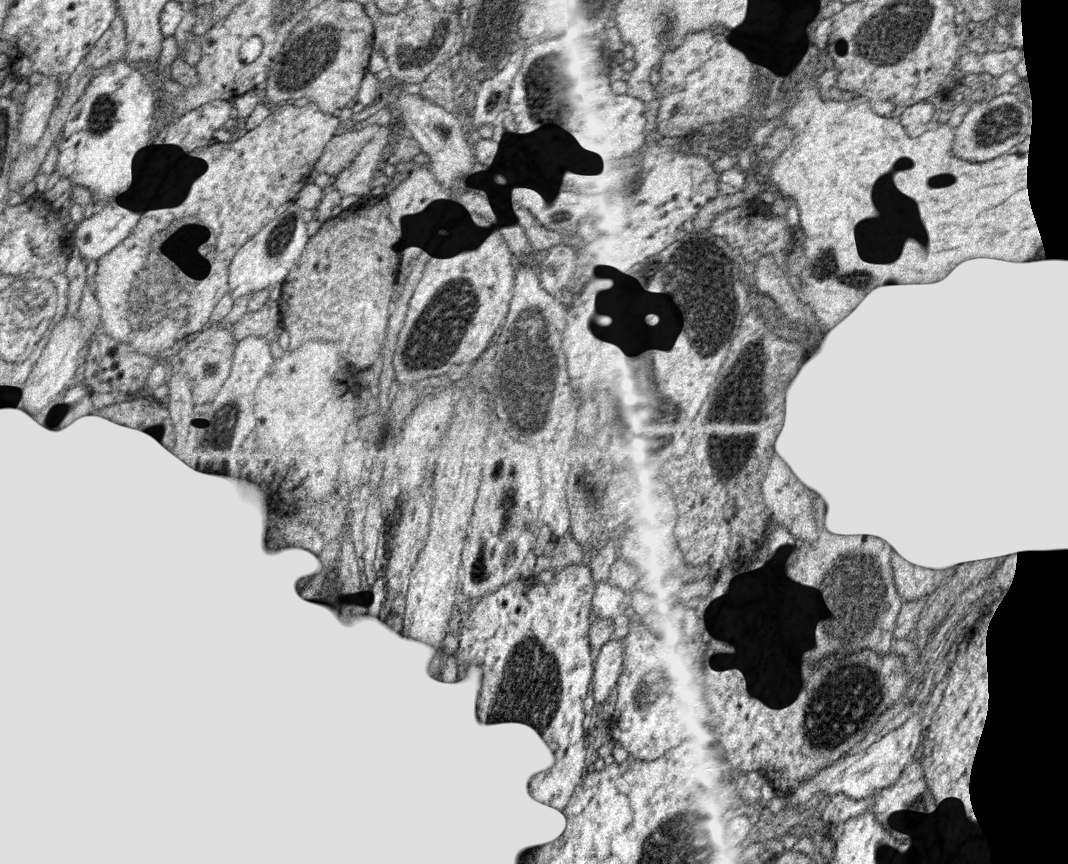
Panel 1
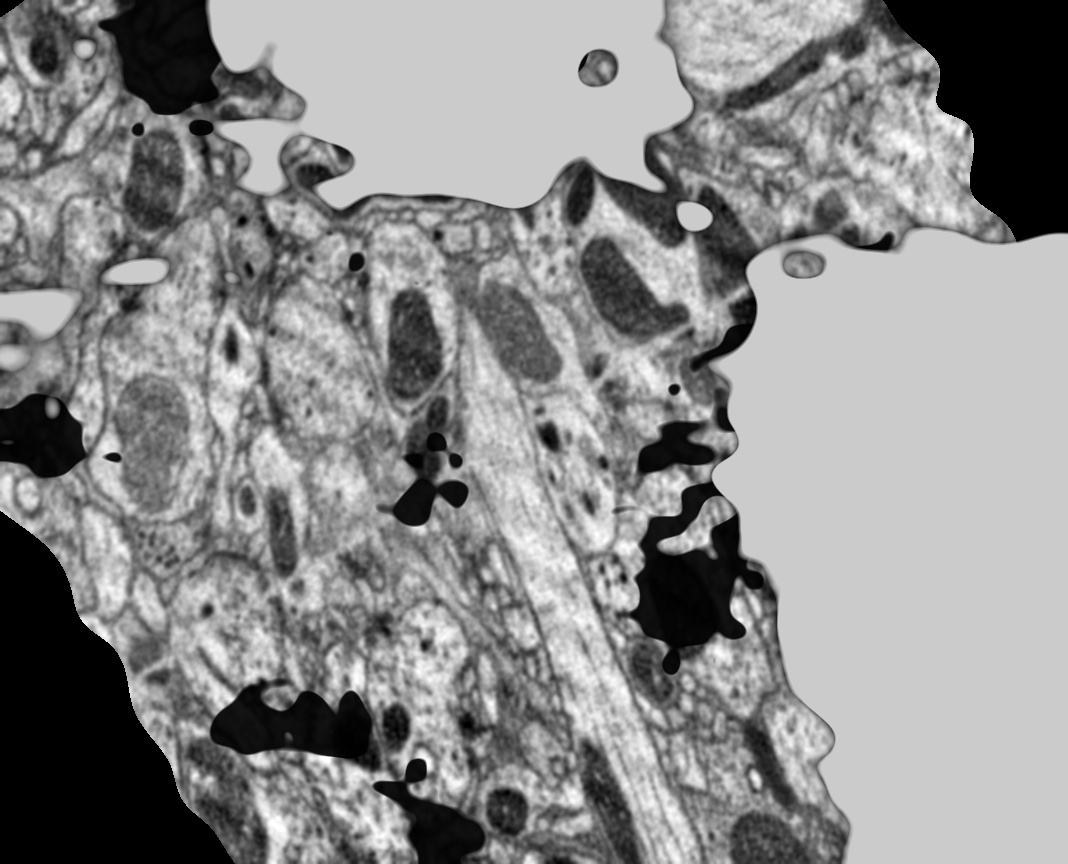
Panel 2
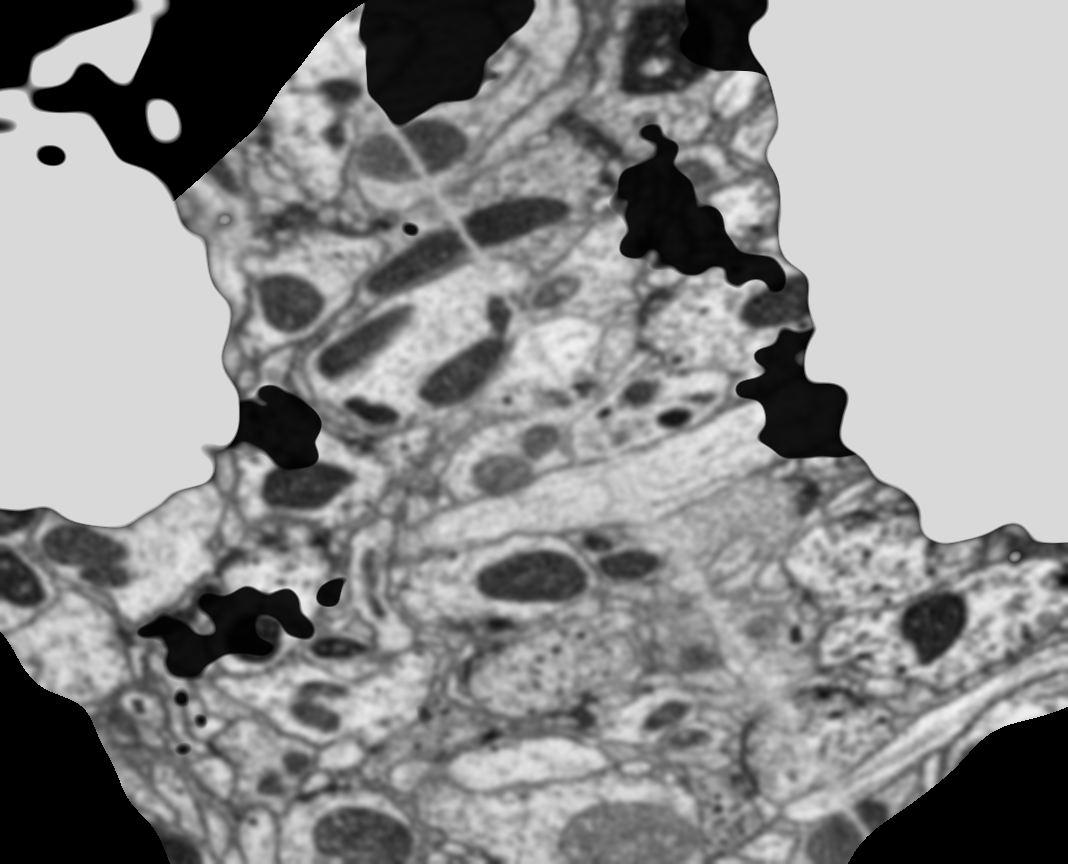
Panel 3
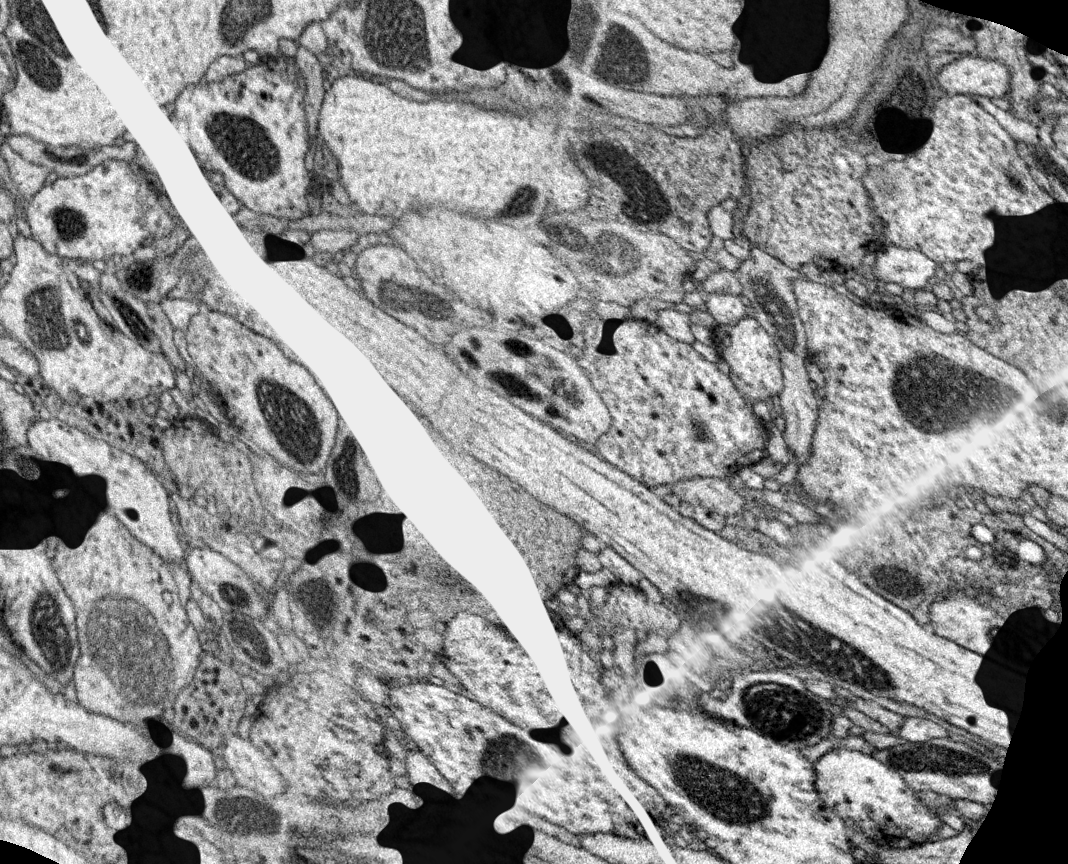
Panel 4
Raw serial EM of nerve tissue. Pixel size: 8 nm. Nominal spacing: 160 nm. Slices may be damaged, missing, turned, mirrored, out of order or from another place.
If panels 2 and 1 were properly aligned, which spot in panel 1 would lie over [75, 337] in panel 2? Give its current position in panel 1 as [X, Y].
[157, 134]

